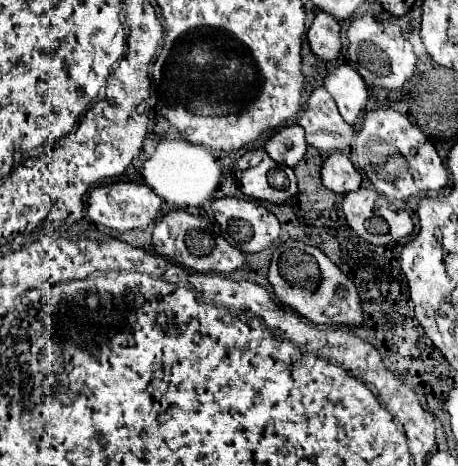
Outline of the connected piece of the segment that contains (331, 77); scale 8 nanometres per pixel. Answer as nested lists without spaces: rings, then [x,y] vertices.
[[[340,65],[332,73],[328,73],[324,79],[324,87],[334,97],[342,119],[354,125],[358,117],[368,111],[370,89],[364,79],[348,67],[350,65]]]

